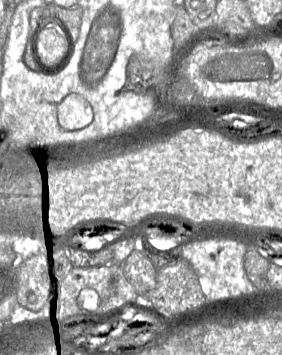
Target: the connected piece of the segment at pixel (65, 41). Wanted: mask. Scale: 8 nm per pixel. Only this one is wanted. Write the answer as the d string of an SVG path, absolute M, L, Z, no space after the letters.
M49 23L42 30L38 27L35 49L45 65L54 65L70 55L69 39L57 23Z

